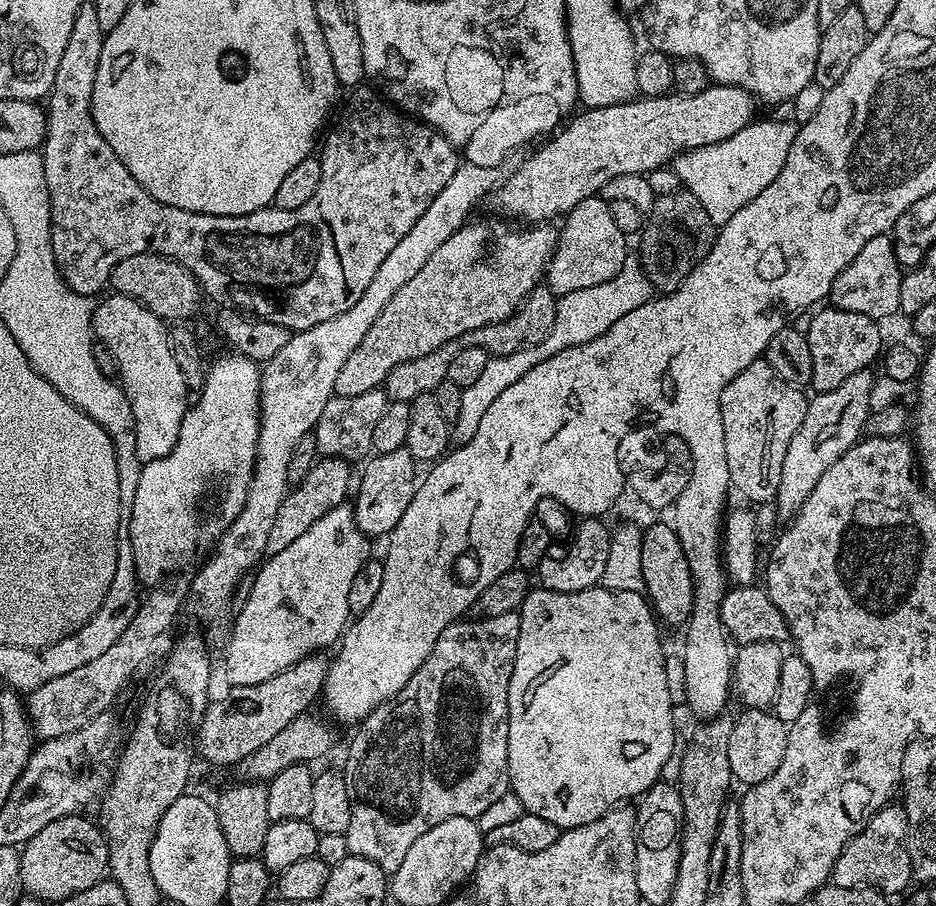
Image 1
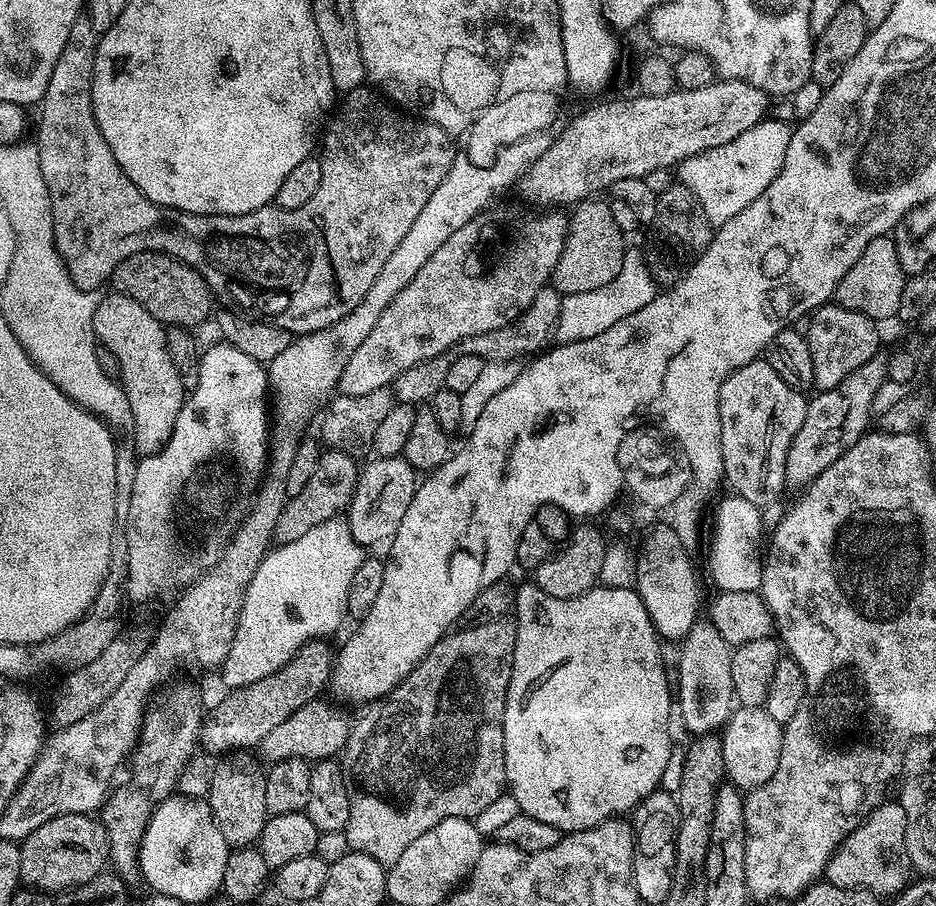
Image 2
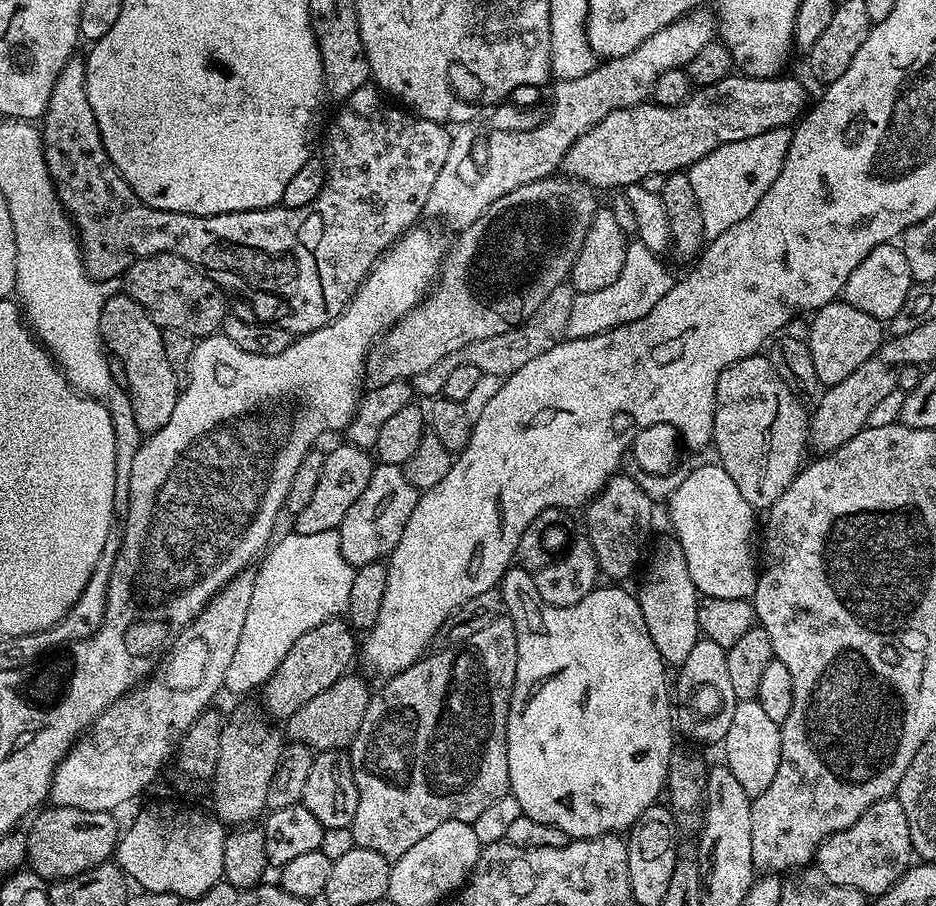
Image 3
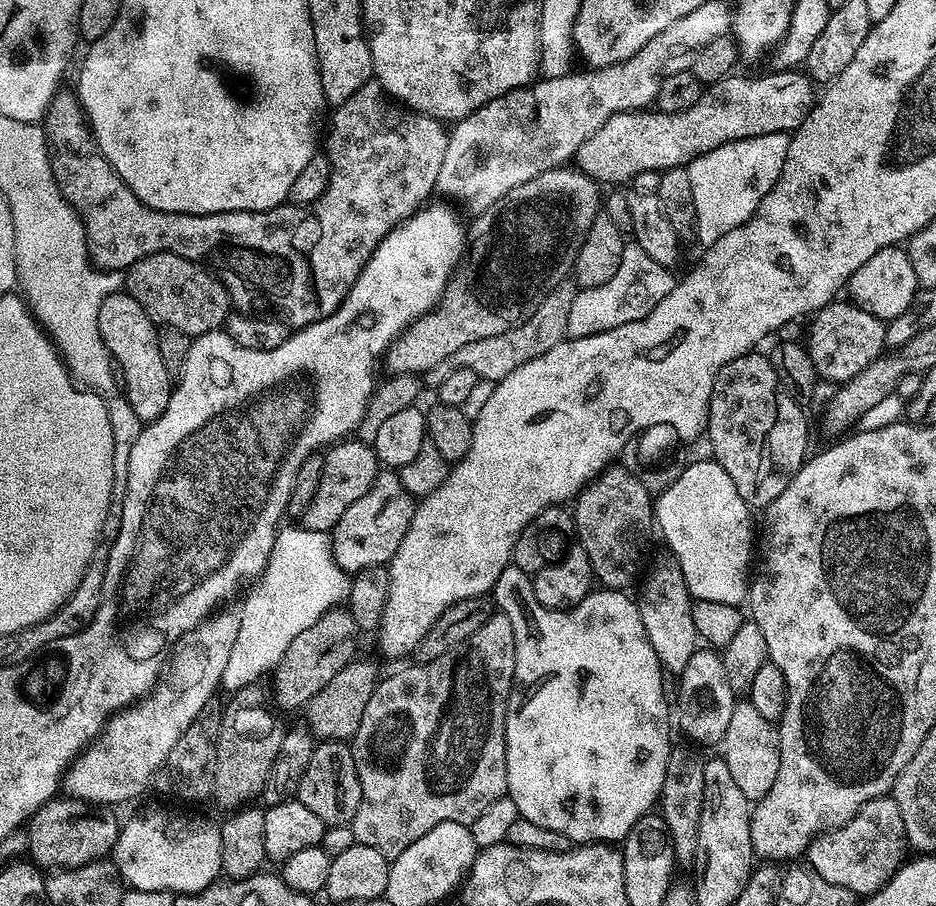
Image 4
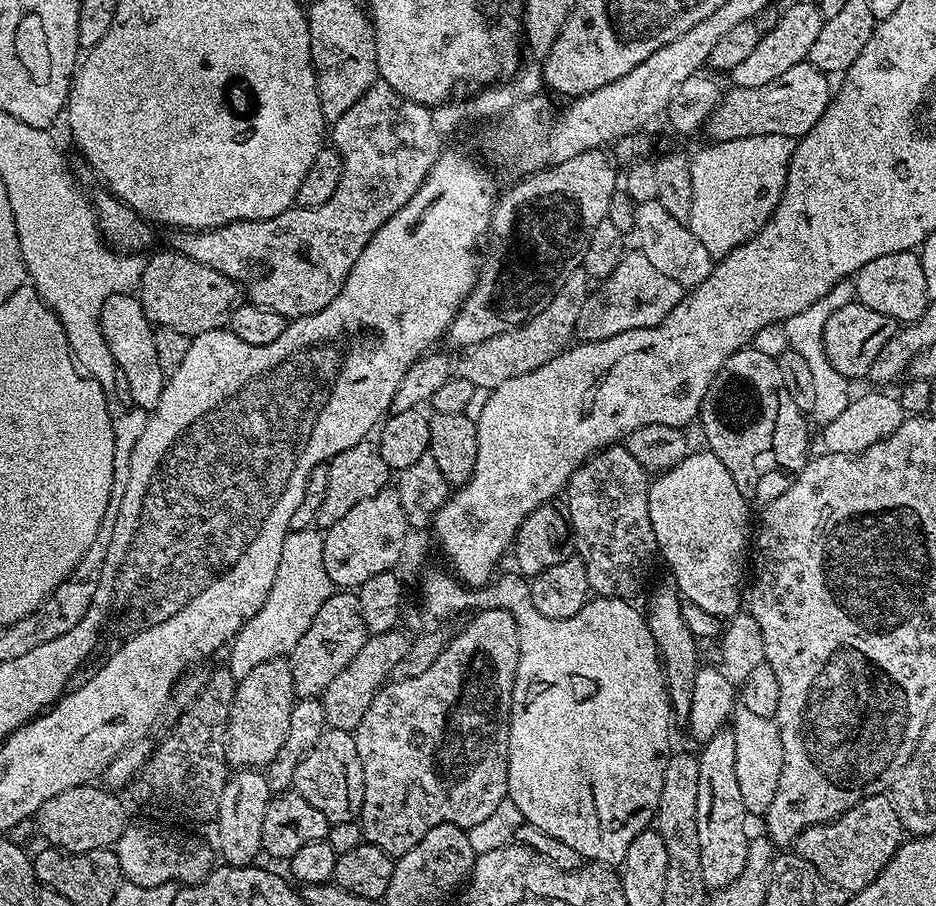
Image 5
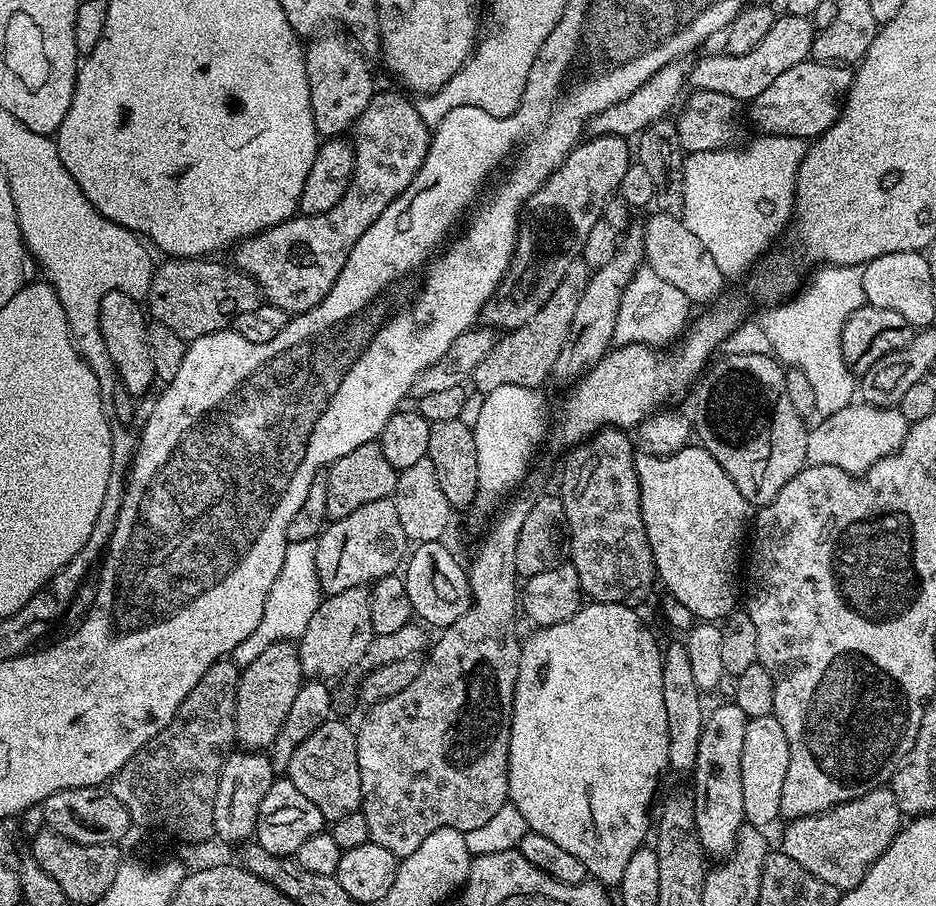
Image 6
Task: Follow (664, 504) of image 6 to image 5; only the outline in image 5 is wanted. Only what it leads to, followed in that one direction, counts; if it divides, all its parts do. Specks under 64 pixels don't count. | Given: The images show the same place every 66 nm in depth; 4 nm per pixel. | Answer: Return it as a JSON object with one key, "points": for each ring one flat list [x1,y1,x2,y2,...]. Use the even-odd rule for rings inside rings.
{"points":[[696,450,689,451,688,457,682,462,678,462,672,468,659,473,649,483,648,505,650,506,650,526,654,526,656,547,662,560,668,563,668,568,672,571,673,578,671,577,671,579,674,581,676,591,680,593,687,603,700,606,708,614,714,614,721,618,735,616,742,608,742,585,746,580,746,572,744,576,744,559,747,556,749,559,750,556,750,528,748,532,748,508,750,509,750,504,749,501,742,498,738,486,734,486,734,478,730,478,730,470,726,470,726,466,722,466,722,462,718,462,718,458,712,452,707,450,701,450,701,452,696,452]]}

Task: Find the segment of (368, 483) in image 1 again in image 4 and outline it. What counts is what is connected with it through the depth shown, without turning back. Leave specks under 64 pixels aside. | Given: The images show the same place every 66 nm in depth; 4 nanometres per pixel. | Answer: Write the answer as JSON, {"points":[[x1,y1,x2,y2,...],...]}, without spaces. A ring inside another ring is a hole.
{"points":[[384,470,377,475,374,486,346,509,346,514,338,518,332,527,330,539,336,564,343,572,355,574,367,568,387,565,392,555,399,550,402,538,416,512,414,497,402,486,399,475,392,470]]}

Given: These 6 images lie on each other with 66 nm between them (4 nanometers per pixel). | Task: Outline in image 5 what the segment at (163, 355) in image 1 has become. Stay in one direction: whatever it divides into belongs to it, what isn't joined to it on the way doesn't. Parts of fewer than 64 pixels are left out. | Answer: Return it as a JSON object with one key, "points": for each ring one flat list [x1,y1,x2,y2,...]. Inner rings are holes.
{"points":[[127,292,106,298,106,302,102,302,100,329,102,338,106,338,106,346,110,346,110,354,114,354,118,368,126,374,133,405,145,410,156,408,162,398,166,374,162,366,158,366,158,353,154,350,154,326,146,318,139,299]]}

